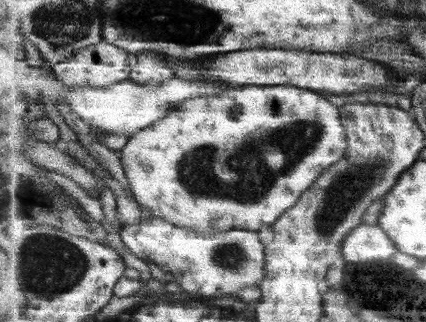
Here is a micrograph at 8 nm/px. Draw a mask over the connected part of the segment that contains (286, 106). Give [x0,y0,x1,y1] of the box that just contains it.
[122,86,349,233]

